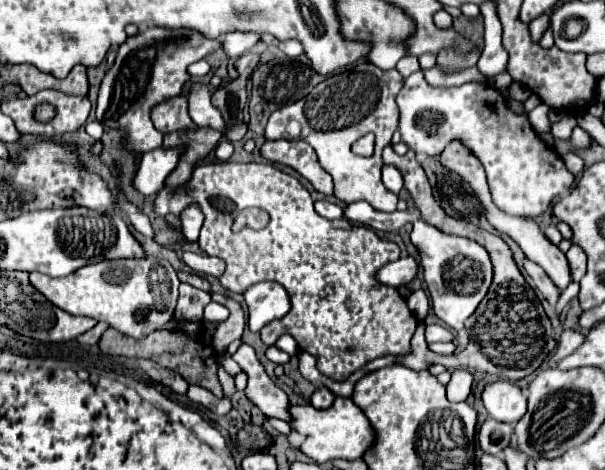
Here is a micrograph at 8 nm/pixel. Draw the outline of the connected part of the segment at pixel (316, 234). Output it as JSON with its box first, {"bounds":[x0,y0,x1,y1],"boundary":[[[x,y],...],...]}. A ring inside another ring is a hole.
{"bounds":[155,163,417,381],"boundary":[[[207,163],[193,171],[189,183],[181,187],[165,187],[155,197],[155,211],[159,217],[167,213],[179,215],[187,205],[197,203],[205,213],[205,229],[201,229],[201,249],[207,255],[225,261],[225,273],[221,275],[221,285],[231,293],[245,293],[247,287],[261,281],[277,281],[291,295],[291,311],[287,317],[269,323],[261,331],[265,345],[275,345],[277,337],[291,335],[301,351],[317,357],[317,369],[335,379],[345,381],[353,371],[361,369],[367,361],[383,355],[403,355],[409,351],[409,341],[417,329],[417,317],[409,311],[407,299],[399,295],[397,289],[381,285],[377,281],[377,269],[397,261],[401,249],[393,241],[377,237],[373,229],[363,225],[353,225],[347,219],[321,219],[313,209],[313,199],[309,191],[291,175],[279,171],[269,163]],[[247,207],[265,209],[271,217],[269,224],[261,230],[248,227],[239,233],[231,231],[233,219]]]}

